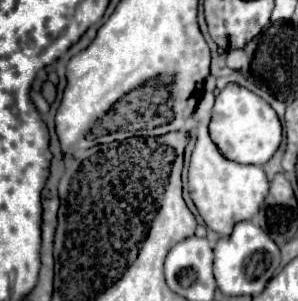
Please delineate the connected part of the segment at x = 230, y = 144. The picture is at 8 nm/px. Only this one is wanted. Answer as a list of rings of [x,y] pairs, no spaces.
[[[228,84],[216,98],[210,120],[210,136],[228,160],[262,166],[282,144],[282,124],[274,108],[264,98],[238,84]]]

